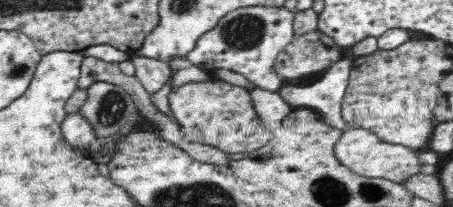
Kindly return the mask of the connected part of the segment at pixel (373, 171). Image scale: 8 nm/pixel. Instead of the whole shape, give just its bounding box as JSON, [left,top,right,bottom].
[334,128,426,184]

